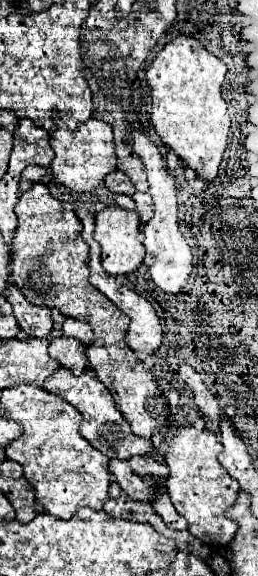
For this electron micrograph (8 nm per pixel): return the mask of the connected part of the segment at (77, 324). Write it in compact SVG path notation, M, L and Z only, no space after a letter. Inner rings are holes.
M66 318L64 326L62 326L62 332L64 332L64 336L78 338L84 346L90 346L90 344L92 344L92 340L94 340L94 334L92 334L90 324L88 324L88 322L82 322L82 320Z

